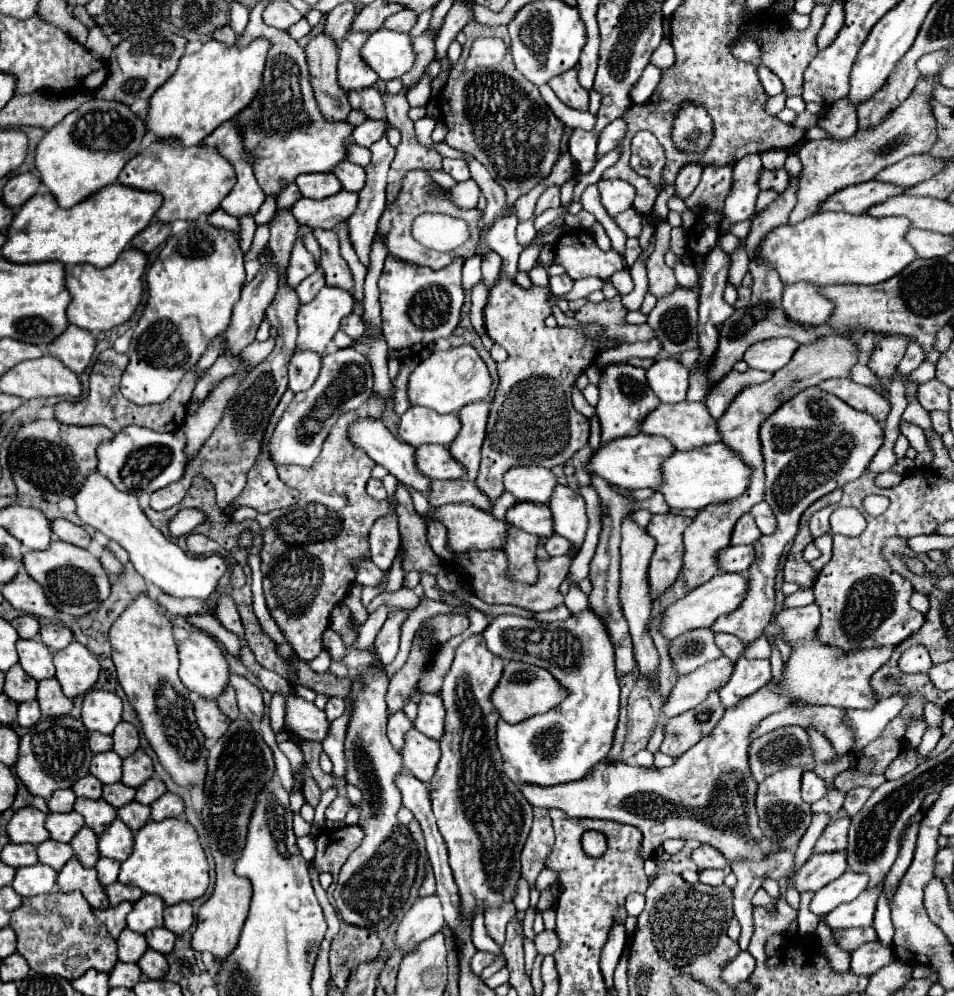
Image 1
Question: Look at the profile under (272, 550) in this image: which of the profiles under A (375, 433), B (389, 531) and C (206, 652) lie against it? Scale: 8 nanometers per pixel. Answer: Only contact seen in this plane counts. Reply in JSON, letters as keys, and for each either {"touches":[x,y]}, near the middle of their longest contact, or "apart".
{"A":{"touches":[358,446]},"B":{"touches":[368,539]},"C":"apart"}

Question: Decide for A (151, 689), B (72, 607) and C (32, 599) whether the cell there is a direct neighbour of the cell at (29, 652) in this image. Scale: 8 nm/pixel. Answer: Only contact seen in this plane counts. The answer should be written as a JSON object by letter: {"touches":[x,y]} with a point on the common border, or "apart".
{"A":"apart","B":"apart","C":"apart"}

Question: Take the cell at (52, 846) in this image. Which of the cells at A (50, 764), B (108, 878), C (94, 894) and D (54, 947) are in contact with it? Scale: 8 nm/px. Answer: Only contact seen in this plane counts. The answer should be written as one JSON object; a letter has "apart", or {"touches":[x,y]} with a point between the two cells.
{"A":"apart","B":"apart","C":{"touches":[65,863]},"D":"apart"}

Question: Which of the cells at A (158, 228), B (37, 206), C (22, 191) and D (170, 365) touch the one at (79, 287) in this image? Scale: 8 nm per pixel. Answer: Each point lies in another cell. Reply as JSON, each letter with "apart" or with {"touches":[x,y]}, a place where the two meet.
{"A":{"touches":[138,249]},"B":{"touches":[95,265]},"C":"apart","D":{"touches":[144,277]}}

